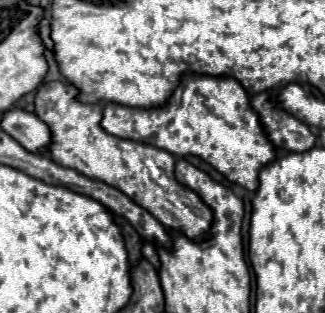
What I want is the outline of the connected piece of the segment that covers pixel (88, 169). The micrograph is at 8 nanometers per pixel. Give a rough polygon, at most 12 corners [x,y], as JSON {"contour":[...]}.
{"contour":[[64,82],[36,90],[50,158],[202,240],[212,210],[174,156],[100,128]]}

